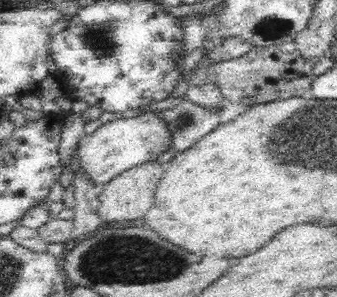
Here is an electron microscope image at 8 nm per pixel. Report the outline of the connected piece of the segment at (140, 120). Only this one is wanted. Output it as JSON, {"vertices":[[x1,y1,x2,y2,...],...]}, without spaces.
{"vertices":[[148,111,130,119,116,119,101,125,97,131,81,137,73,155,76,172,80,172,91,185,107,184,124,171,155,159,171,146,169,130,159,118,158,111]]}

